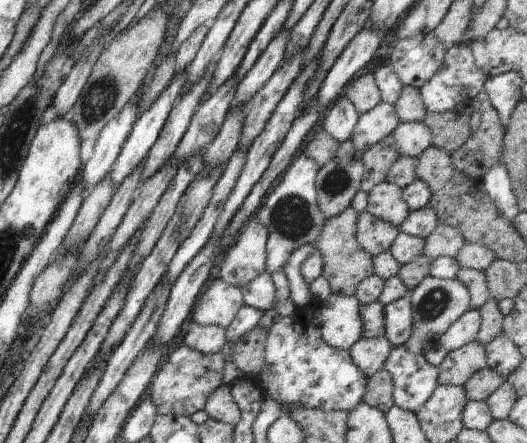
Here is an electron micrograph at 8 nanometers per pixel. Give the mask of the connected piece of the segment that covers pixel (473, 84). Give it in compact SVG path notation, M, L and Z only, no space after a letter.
M457 44L447 49L443 66L429 81L425 82L420 89L420 95L427 112L444 113L454 109L461 103L472 103L479 93L485 90L488 78L475 64L469 45Z

